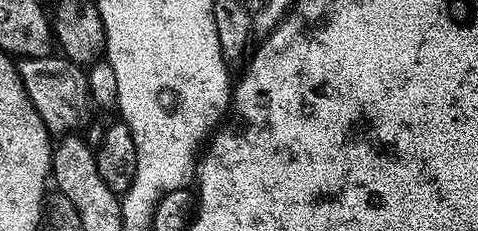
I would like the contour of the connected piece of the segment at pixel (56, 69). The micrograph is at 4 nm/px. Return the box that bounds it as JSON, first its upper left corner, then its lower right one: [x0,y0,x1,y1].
[17,54,93,136]

